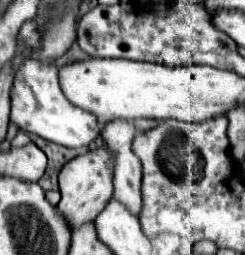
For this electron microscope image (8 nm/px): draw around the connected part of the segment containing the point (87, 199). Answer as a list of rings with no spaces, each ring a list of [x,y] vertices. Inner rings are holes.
[[[102,144],[96,150],[88,150],[62,166],[58,174],[62,200],[58,208],[72,228],[82,226],[82,222],[92,222],[104,210],[104,206],[110,202],[114,194],[112,180],[114,180],[114,154],[106,144]]]

